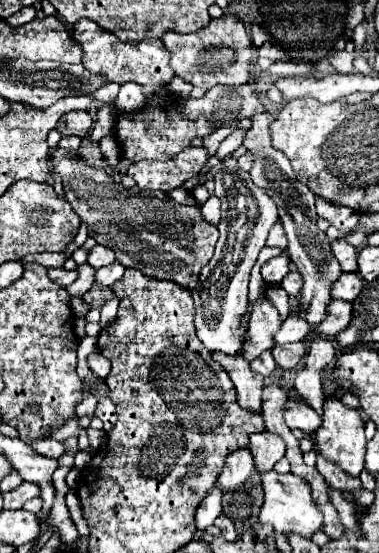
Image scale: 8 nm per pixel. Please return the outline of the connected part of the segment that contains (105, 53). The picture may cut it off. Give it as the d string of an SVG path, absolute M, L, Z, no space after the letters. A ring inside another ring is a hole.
M80 19L78 23L72 25L72 37L76 43L80 43L84 51L82 65L92 71L94 75L102 75L106 83L128 83L134 81L138 83L144 91L146 103L142 109L132 111L132 113L120 113L122 119L130 123L118 123L114 133L120 143L120 151L126 159L130 161L142 161L142 159L172 159L178 155L182 149L190 145L194 137L206 137L216 131L216 125L206 117L198 119L188 119L184 113L178 111L178 99L170 95L166 85L174 79L174 71L170 67L170 55L168 49L160 39L144 39L138 43L122 43L116 35L104 31L100 25L96 25L90 19Z

